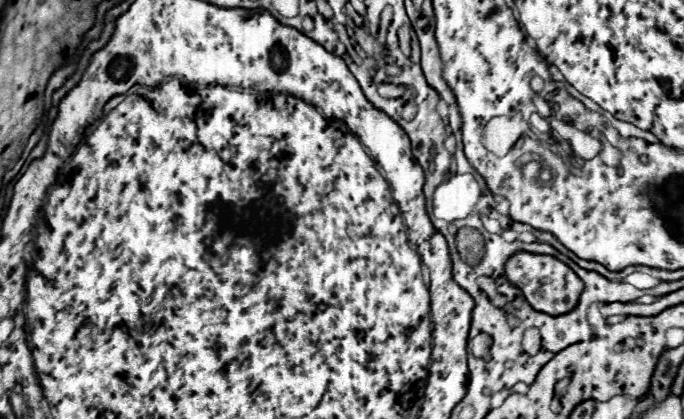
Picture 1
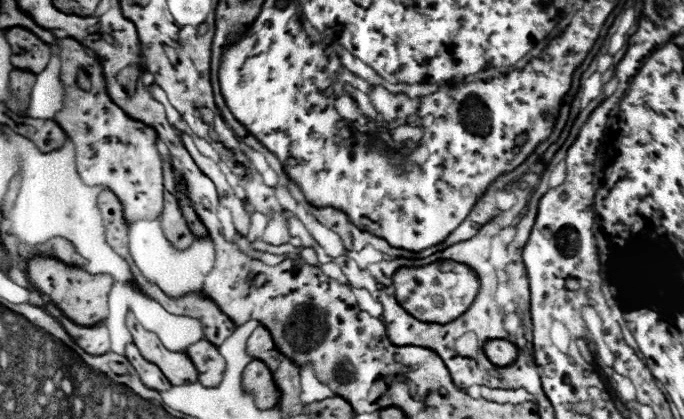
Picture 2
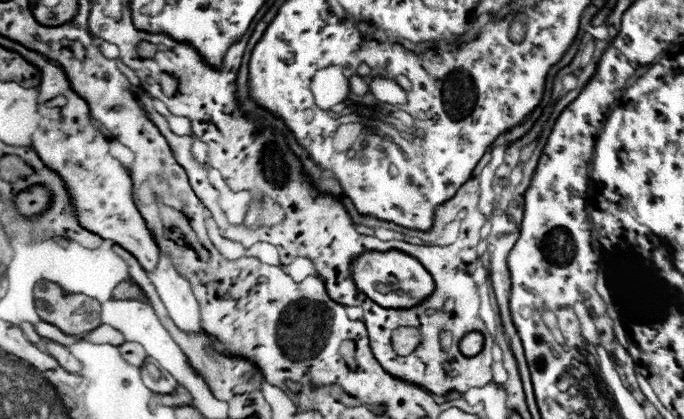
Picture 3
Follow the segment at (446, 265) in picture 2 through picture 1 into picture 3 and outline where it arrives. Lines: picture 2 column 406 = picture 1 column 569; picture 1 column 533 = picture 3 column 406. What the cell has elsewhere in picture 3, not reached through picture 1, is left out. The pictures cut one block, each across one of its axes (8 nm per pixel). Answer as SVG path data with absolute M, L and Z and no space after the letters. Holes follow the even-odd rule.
M400 250L362 252L352 260L352 280L360 292L384 308L410 308L420 304L434 290L434 280L426 268L410 254Z

